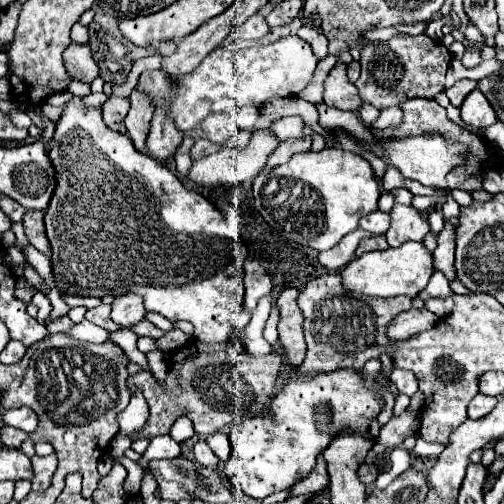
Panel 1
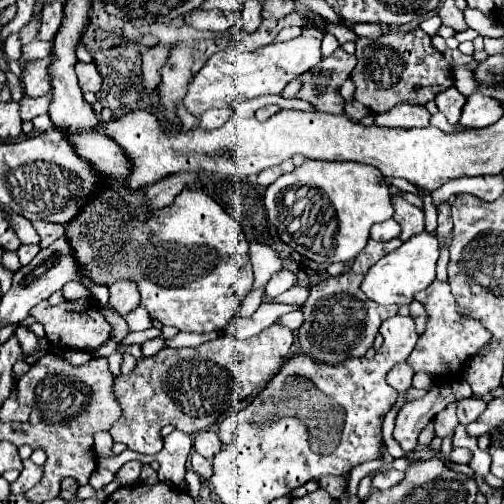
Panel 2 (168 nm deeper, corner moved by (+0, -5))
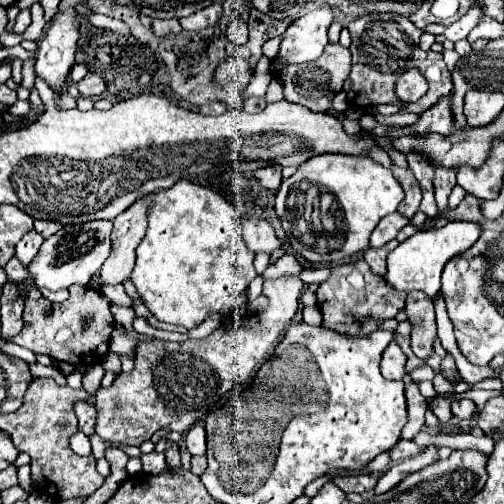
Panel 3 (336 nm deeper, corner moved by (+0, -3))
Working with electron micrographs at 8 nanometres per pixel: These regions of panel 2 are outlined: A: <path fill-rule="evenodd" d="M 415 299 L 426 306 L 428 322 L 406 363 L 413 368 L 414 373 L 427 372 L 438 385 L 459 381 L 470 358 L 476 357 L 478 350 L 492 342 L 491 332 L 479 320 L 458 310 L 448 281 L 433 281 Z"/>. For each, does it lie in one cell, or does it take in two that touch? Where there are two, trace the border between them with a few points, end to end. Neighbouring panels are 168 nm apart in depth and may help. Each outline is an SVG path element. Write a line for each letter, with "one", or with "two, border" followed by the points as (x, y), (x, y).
A: one

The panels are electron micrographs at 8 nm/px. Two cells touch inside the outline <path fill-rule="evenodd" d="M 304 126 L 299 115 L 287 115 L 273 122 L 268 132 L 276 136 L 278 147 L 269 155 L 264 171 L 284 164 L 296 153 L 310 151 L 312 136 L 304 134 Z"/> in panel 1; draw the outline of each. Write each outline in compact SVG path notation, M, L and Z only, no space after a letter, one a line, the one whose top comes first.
M287 115L275 120L270 126L268 132L271 132L277 138L278 144L288 139L304 138L304 122L299 115Z
M305 135L302 139L288 139L287 141L282 141L282 143L278 144L278 147L275 148L274 153L269 155L264 171L268 172L270 169L284 164L296 153L310 151L311 142L312 136L308 135Z

